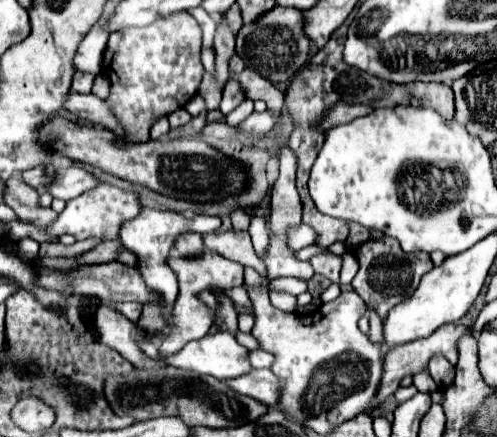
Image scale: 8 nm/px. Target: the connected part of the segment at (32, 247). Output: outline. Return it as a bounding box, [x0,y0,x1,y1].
[19,239,39,259]

